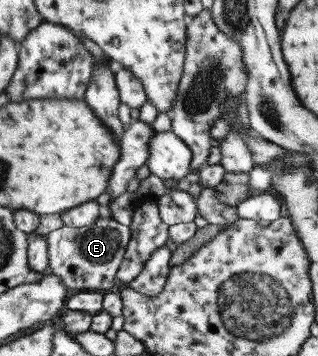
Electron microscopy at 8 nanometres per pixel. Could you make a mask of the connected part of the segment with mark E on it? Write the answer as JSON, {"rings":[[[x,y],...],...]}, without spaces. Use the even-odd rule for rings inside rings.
{"rings":[[[103,215],[96,223],[73,228],[63,225],[52,230],[46,239],[49,243],[49,271],[62,277],[66,287],[82,291],[112,291],[116,287],[118,270],[124,261],[132,239],[132,227],[120,223],[112,216]]]}

